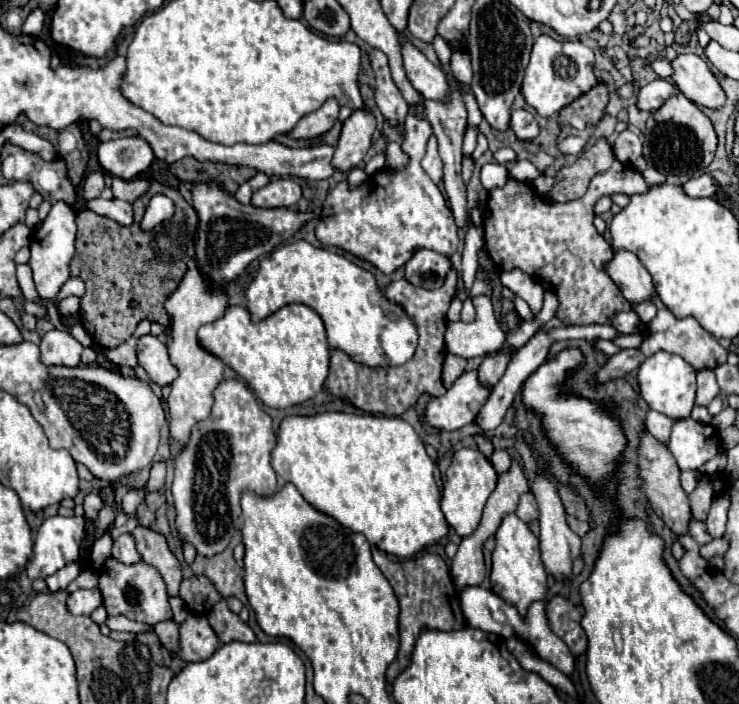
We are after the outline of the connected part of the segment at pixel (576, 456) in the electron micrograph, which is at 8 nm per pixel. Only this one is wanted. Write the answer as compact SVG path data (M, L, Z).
M565 349L553 361L543 363L523 387L523 401L527 407L535 409L543 417L543 427L547 429L549 441L559 449L563 459L571 463L577 473L585 475L599 487L605 487L605 475L617 465L617 457L625 449L625 435L617 419L605 411L603 405L591 403L577 395L563 393L563 381L581 363L583 355L579 349Z

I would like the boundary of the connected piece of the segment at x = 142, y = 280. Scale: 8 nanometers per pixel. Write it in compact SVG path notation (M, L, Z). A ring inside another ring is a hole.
M151 183L153 191L165 191L171 201L175 203L177 211L175 217L165 221L163 225L159 225L153 231L143 231L139 227L139 223L133 223L131 227L123 227L107 217L101 217L89 209L83 209L77 215L77 253L71 261L71 275L73 277L81 277L87 285L85 295L81 297L81 319L85 321L83 327L85 331L93 337L93 341L101 347L117 347L121 343L125 343L135 327L139 325L141 319L149 319L149 321L157 321L161 325L165 325L169 329L169 315L163 307L165 299L179 287L183 275L189 269L189 263L195 257L195 229L199 223L199 217L195 213L195 209L191 205L187 205L187 201L181 197L179 191L167 187L167 185L159 185L159 183ZM131 299L135 299L139 303L137 309L131 307Z

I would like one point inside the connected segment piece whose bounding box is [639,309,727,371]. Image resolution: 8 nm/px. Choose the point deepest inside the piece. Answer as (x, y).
(686, 337)

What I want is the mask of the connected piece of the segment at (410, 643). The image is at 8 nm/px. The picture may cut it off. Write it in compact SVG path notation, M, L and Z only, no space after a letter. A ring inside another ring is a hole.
M373 549L373 561L381 569L381 573L387 577L391 587L395 589L395 595L401 605L401 619L399 619L399 653L397 659L387 669L387 683L393 685L395 677L409 667L411 653L417 641L417 635L425 629L433 631L459 631L465 627L465 617L459 607L459 595L453 587L453 581L449 577L447 563L437 553L423 553L418 557L412 557L402 561L391 561L385 553Z

